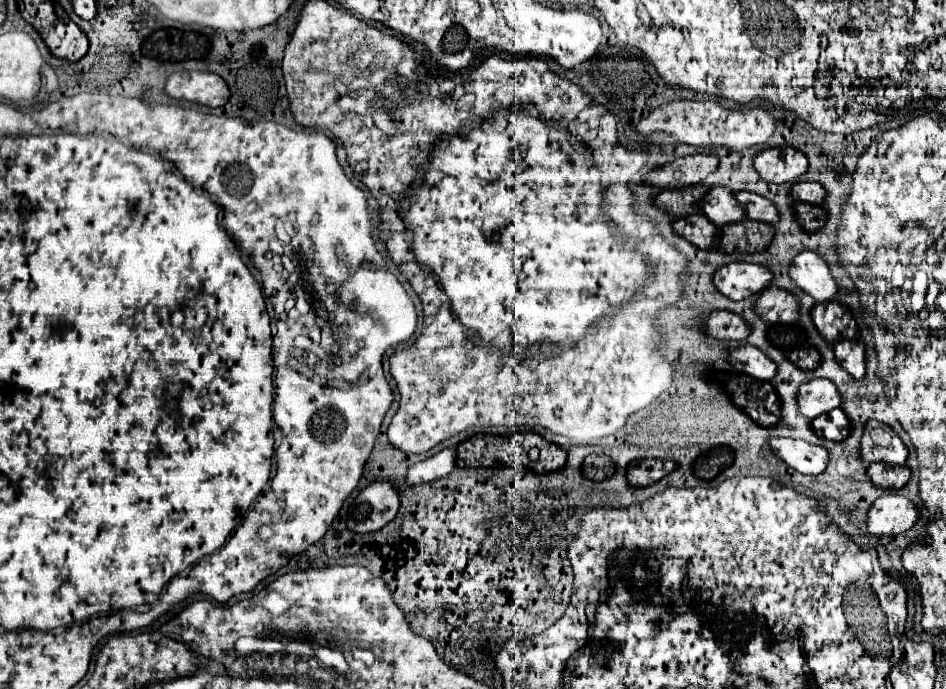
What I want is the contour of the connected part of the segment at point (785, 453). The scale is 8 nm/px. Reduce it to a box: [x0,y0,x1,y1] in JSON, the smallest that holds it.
[768,437,828,475]

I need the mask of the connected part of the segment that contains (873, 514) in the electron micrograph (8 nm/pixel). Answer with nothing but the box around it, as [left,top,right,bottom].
[866,493,918,535]

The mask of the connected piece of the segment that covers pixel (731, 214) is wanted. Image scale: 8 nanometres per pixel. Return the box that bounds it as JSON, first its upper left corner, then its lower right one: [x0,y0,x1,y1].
[702,187,744,227]

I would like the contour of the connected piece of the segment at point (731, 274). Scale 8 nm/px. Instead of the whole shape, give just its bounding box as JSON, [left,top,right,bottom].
[712,263,772,301]

